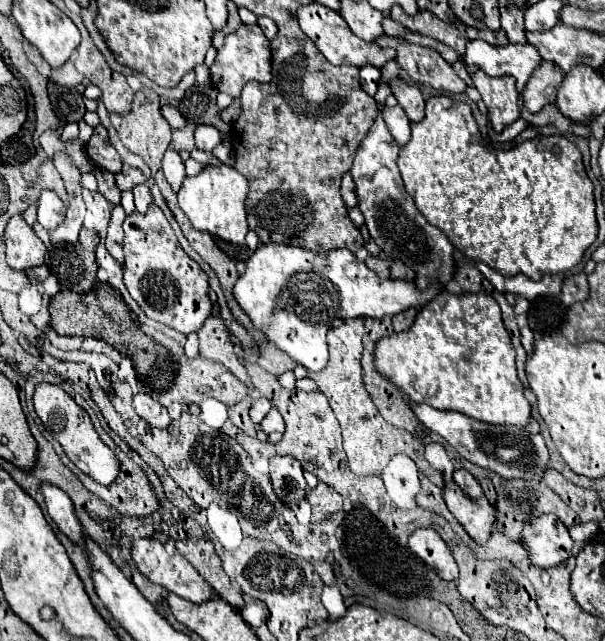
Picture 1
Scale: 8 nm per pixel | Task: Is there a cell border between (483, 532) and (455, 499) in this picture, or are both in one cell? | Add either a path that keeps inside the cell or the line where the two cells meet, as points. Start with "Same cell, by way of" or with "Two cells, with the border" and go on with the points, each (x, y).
Same cell, by way of (470, 515)

